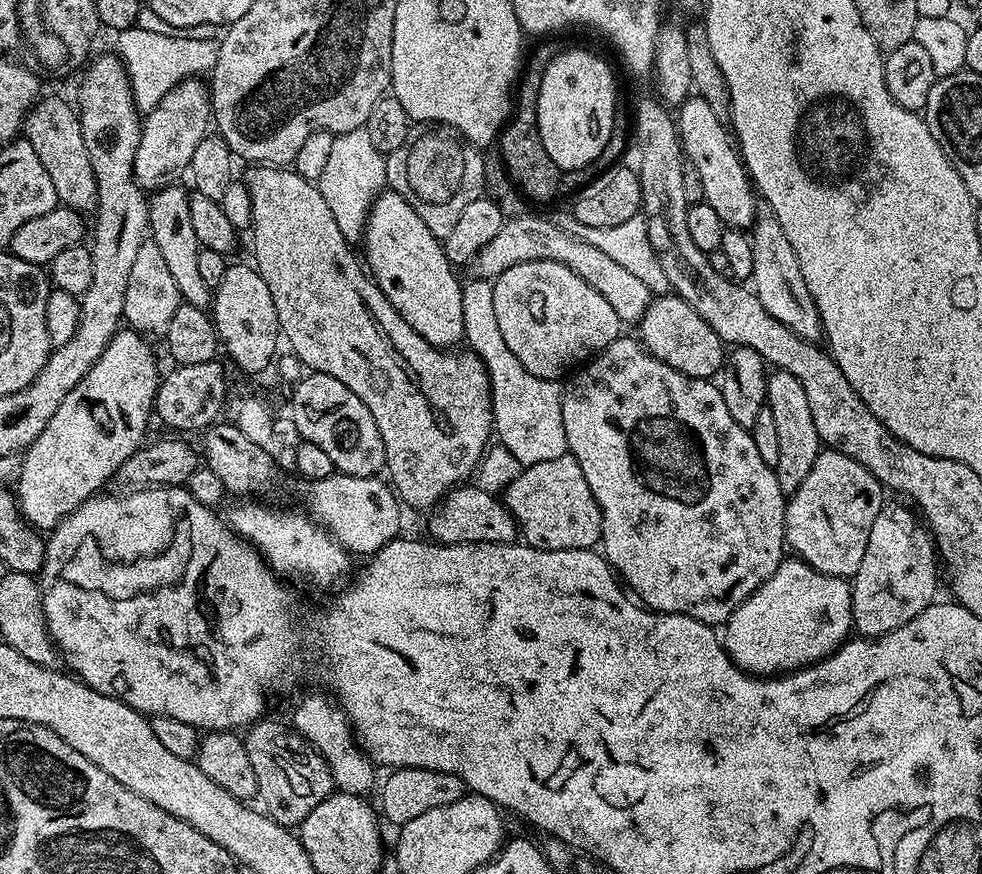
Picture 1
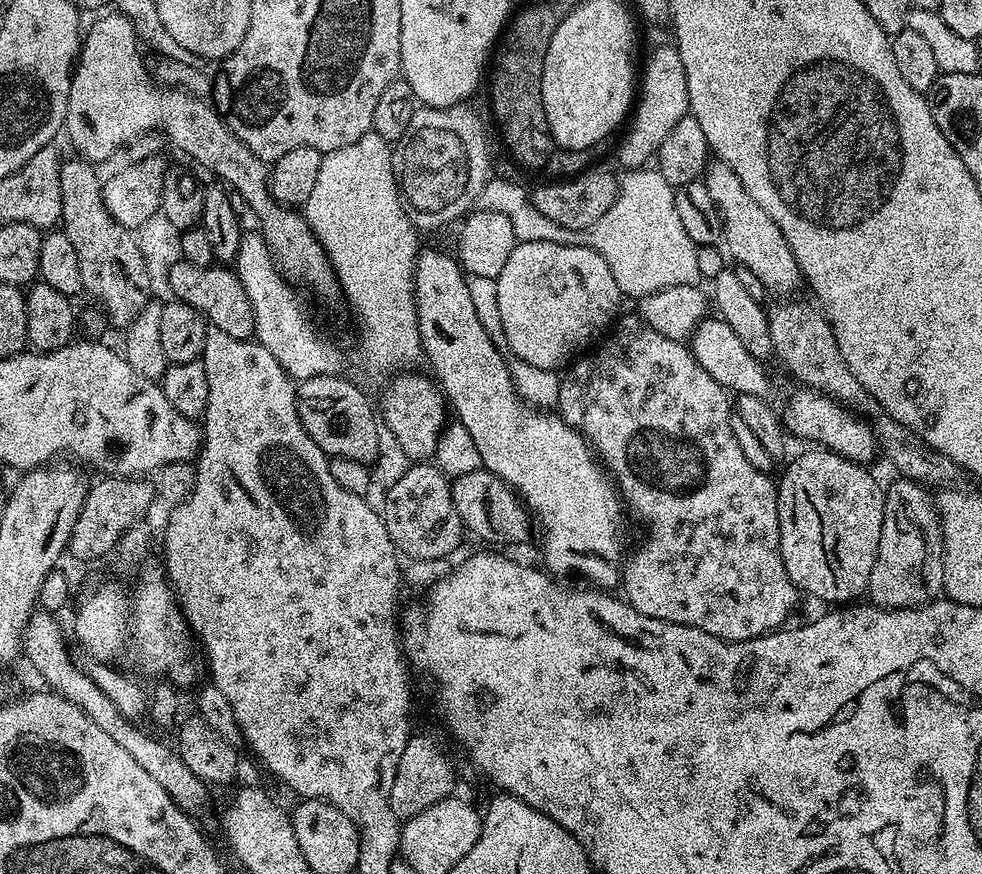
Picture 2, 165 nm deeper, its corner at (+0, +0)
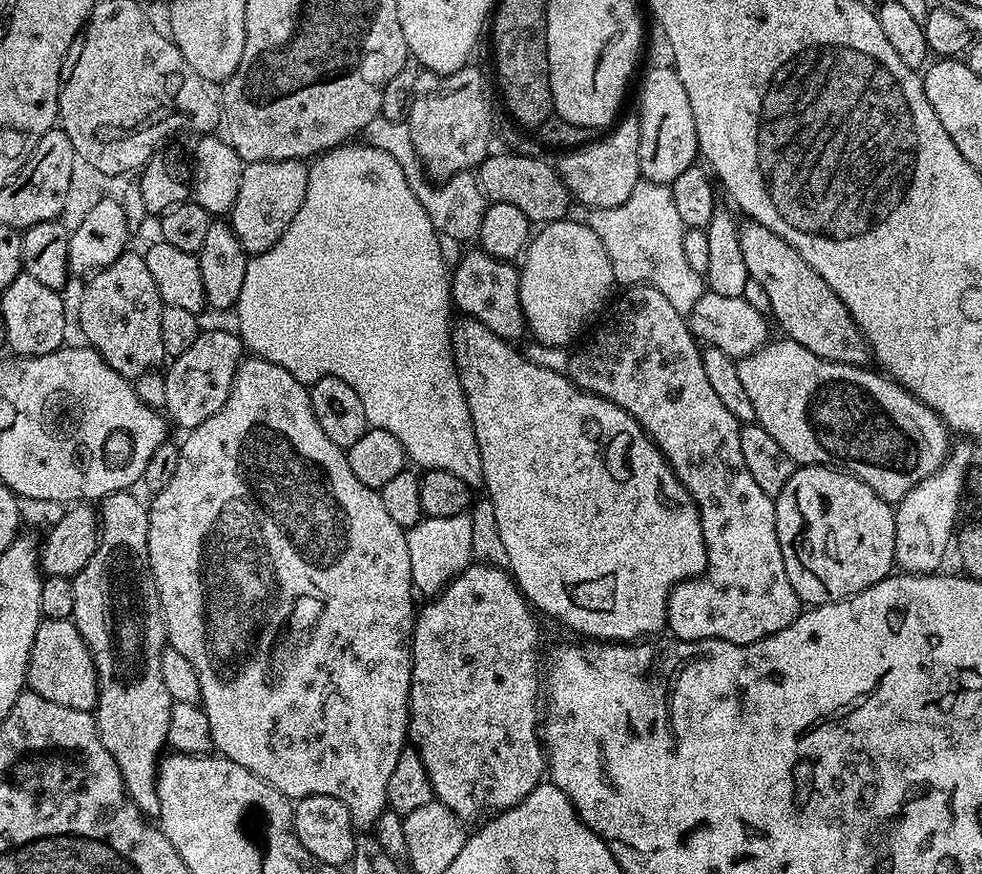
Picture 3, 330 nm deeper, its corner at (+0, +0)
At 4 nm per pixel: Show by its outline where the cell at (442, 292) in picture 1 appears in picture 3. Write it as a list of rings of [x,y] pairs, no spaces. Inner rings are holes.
[[[460,318],[457,324],[455,321],[452,328],[452,357],[456,360],[466,406],[470,410],[474,438],[482,458],[483,487],[488,488],[486,498],[494,506],[495,521],[498,522],[498,533],[505,551],[503,559],[521,594],[537,613],[545,612],[553,616],[558,623],[581,632],[584,635],[581,637],[592,642],[640,642],[655,637],[660,631],[663,633],[668,622],[668,595],[672,593],[672,588],[683,580],[695,580],[702,575],[708,565],[708,555],[700,511],[696,509],[684,483],[672,472],[667,458],[660,453],[659,446],[645,434],[644,428],[634,417],[626,414],[626,410],[614,406],[614,402],[606,398],[595,396],[593,392],[580,391],[565,373],[546,370],[546,366],[534,366],[534,362],[527,360],[519,347],[494,334],[494,330],[482,326],[482,322],[467,318]]]

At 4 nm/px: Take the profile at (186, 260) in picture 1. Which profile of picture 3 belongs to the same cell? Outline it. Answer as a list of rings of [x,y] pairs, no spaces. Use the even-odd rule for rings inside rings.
[[[260,356],[241,359],[230,398],[218,414],[191,429],[180,444],[178,470],[169,484],[151,497],[148,509],[148,557],[150,570],[164,611],[167,643],[194,666],[198,674],[200,704],[210,718],[212,747],[230,762],[238,762],[250,774],[262,778],[274,790],[298,802],[303,796],[338,798],[346,806],[351,823],[368,830],[388,808],[386,786],[398,754],[408,740],[408,691],[412,681],[412,625],[414,587],[405,529],[390,518],[379,491],[362,486],[350,470],[347,451],[339,448],[318,426],[309,389],[294,374]]]

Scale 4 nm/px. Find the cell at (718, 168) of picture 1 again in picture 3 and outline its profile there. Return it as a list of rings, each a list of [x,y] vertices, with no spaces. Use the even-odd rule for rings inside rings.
[[[745,219],[740,224],[738,246],[742,246],[742,262],[746,262],[749,277],[754,282],[759,282],[770,298],[771,319],[775,323],[776,320],[780,323],[780,328],[784,331],[781,333],[787,339],[798,342],[798,346],[806,346],[810,354],[818,354],[818,358],[823,360],[857,366],[869,363],[868,343],[865,342],[864,334],[854,322],[854,318],[846,310],[842,298],[838,298],[838,294],[834,294],[834,290],[826,286],[824,279],[805,262],[802,254],[798,254],[798,250],[794,250],[794,246],[790,246],[790,242],[778,238],[778,234],[774,234],[774,230],[770,230],[765,224],[760,224],[757,220]]]

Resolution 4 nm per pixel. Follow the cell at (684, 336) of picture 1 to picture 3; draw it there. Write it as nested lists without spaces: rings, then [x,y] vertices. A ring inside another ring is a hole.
[[[780,338],[777,344],[769,342],[754,354],[739,357],[736,360],[736,365],[738,366],[738,379],[742,382],[742,387],[746,389],[746,395],[750,397],[750,402],[754,402],[755,423],[763,426],[766,434],[770,434],[770,438],[774,438],[774,442],[778,442],[778,446],[782,446],[782,450],[786,450],[786,454],[790,454],[790,458],[797,465],[823,464],[829,468],[839,468],[845,472],[850,472],[858,479],[864,480],[866,486],[870,486],[874,490],[874,494],[878,494],[887,504],[893,506],[906,497],[906,494],[910,493],[910,490],[918,482],[922,482],[924,478],[929,478],[944,465],[950,447],[948,425],[944,423],[942,417],[934,409],[923,404],[916,396],[911,396],[902,385],[897,384],[895,380],[879,371],[876,371],[877,373],[867,372],[869,369],[864,366],[823,360],[818,358],[818,354],[810,354],[810,350],[806,350],[806,346],[798,346],[798,342],[787,338]]]

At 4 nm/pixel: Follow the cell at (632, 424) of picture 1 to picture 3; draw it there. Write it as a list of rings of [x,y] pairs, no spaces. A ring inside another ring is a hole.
[[[645,284],[628,286],[621,292],[624,293],[620,297],[618,297],[619,295],[615,297],[615,300],[617,299],[616,305],[614,305],[614,300],[611,305],[611,308],[613,307],[612,313],[609,314],[608,321],[597,330],[596,337],[585,348],[580,348],[577,352],[573,351],[569,355],[566,375],[580,391],[593,392],[595,396],[601,396],[614,402],[614,406],[626,410],[626,414],[630,414],[640,423],[645,434],[659,446],[660,453],[667,458],[672,472],[684,483],[686,490],[691,494],[692,500],[696,504],[696,509],[700,511],[708,565],[704,568],[702,575],[696,577],[695,580],[683,580],[678,586],[672,588],[672,593],[668,595],[667,631],[669,633],[672,631],[671,635],[678,640],[725,640],[735,644],[758,642],[770,634],[778,634],[778,630],[790,626],[790,622],[794,622],[800,615],[802,602],[798,598],[794,586],[790,586],[790,578],[786,578],[786,566],[782,562],[782,546],[778,546],[778,534],[776,533],[775,499],[768,496],[766,490],[760,489],[758,482],[754,482],[754,477],[750,475],[750,470],[746,470],[746,458],[742,458],[741,421],[736,420],[734,414],[730,414],[730,410],[726,410],[726,406],[722,406],[721,400],[715,396],[714,389],[710,387],[710,381],[706,379],[706,369],[702,367],[701,345],[688,328],[687,319],[678,310],[674,310],[674,306],[670,306],[670,298],[665,298],[658,290]]]

